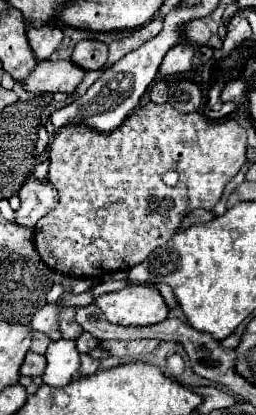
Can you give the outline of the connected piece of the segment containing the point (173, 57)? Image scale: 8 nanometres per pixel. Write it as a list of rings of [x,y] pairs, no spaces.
[[[180,43],[178,47],[172,47],[160,67],[162,75],[176,75],[176,73],[184,73],[192,67],[192,57],[194,57],[196,47],[192,43]]]

